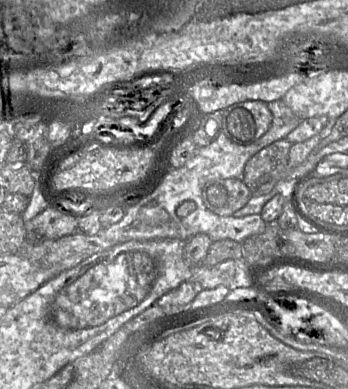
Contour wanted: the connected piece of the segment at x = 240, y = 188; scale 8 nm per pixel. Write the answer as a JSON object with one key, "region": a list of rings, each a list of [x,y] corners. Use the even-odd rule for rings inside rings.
{"region":[[[239,178],[212,179],[202,189],[205,207],[220,216],[233,215],[251,196],[251,190]]]}

